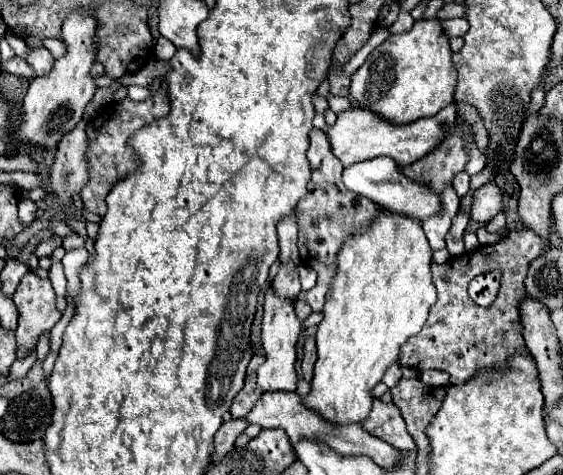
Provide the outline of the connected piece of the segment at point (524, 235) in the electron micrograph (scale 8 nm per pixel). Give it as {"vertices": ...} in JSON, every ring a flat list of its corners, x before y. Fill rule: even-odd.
{"vertices":[[530,229,510,231,494,245,484,245,446,263,432,263,432,281,438,289,438,301,430,307,430,317,416,337,402,345,400,365,416,371,440,369,452,377,452,385,462,385,478,369,504,367,514,351,526,351,520,325,520,299,524,293,524,277,530,261,544,251,546,243],[486,271,502,271,502,285,496,303,480,307,468,297,468,283]]}

